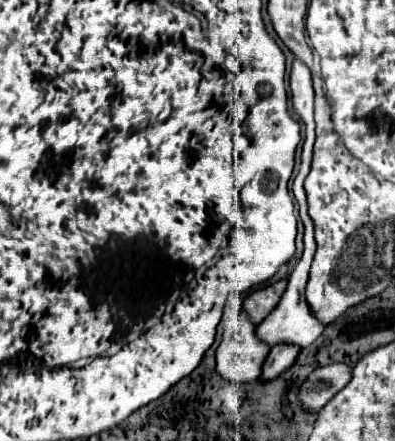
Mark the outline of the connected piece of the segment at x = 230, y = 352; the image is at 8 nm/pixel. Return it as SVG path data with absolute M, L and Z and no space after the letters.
M244 313L226 323L222 343L216 349L216 371L224 381L244 385L260 377L262 363L270 349L256 341L254 331L254 325Z

